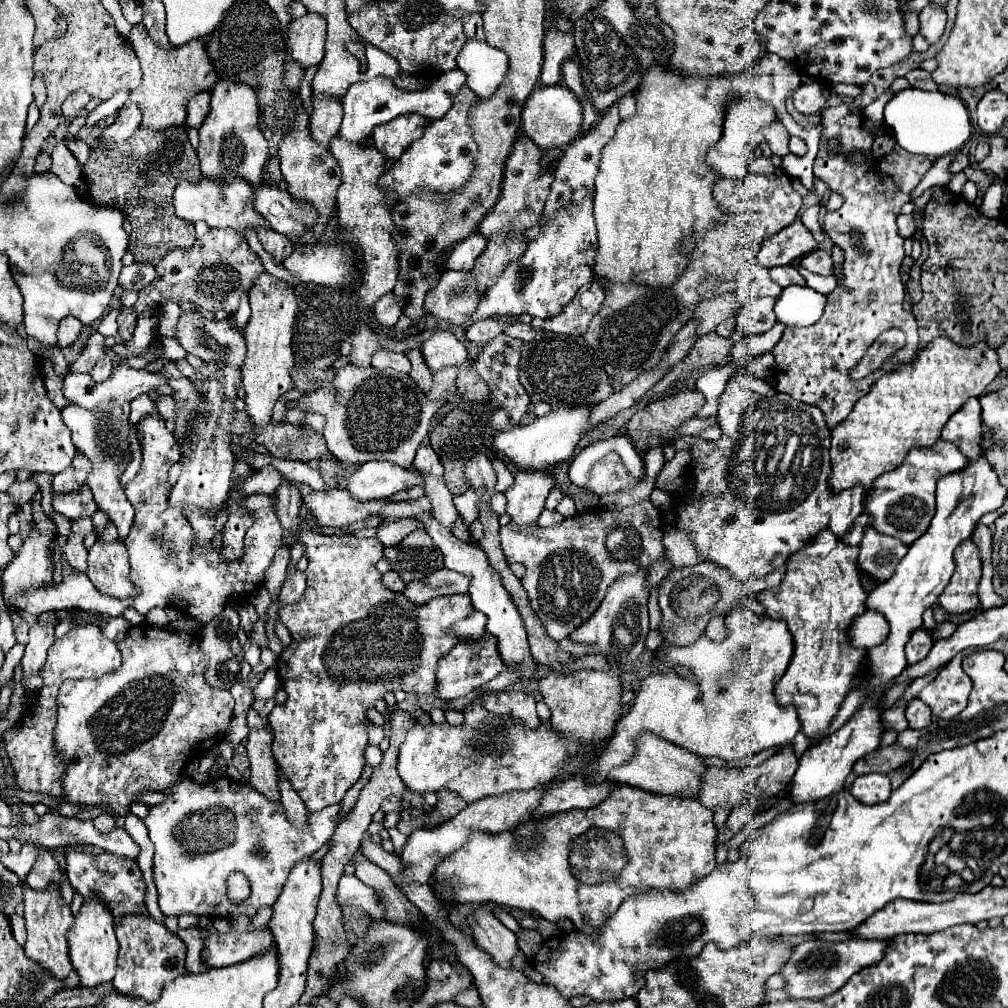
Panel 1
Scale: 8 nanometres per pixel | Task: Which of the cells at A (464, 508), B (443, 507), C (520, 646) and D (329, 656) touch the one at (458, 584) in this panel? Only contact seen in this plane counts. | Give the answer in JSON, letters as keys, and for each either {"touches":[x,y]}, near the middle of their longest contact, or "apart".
{"A":"apart","B":"apart","C":{"touches":[462,574]},"D":{"touches":[430,599]}}

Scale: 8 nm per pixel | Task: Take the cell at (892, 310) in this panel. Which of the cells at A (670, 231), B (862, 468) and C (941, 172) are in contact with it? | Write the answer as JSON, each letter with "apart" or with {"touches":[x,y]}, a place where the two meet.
{"A":{"touches":[817,152]},"B":{"touches":[873,384]},"C":{"touches":[919,182]}}

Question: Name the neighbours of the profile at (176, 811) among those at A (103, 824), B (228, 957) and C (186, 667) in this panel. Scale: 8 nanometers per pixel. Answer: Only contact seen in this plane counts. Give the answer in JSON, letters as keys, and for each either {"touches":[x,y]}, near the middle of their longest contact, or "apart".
{"A":"apart","B":{"touches":[241,915]},"C":{"touches":[173,784]}}

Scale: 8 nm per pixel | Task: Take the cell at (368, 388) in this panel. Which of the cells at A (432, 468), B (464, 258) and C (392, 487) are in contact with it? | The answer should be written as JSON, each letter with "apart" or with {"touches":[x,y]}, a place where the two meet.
{"A":{"touches":[415,454]},"B":"apart","C":{"touches":[387,461]}}

